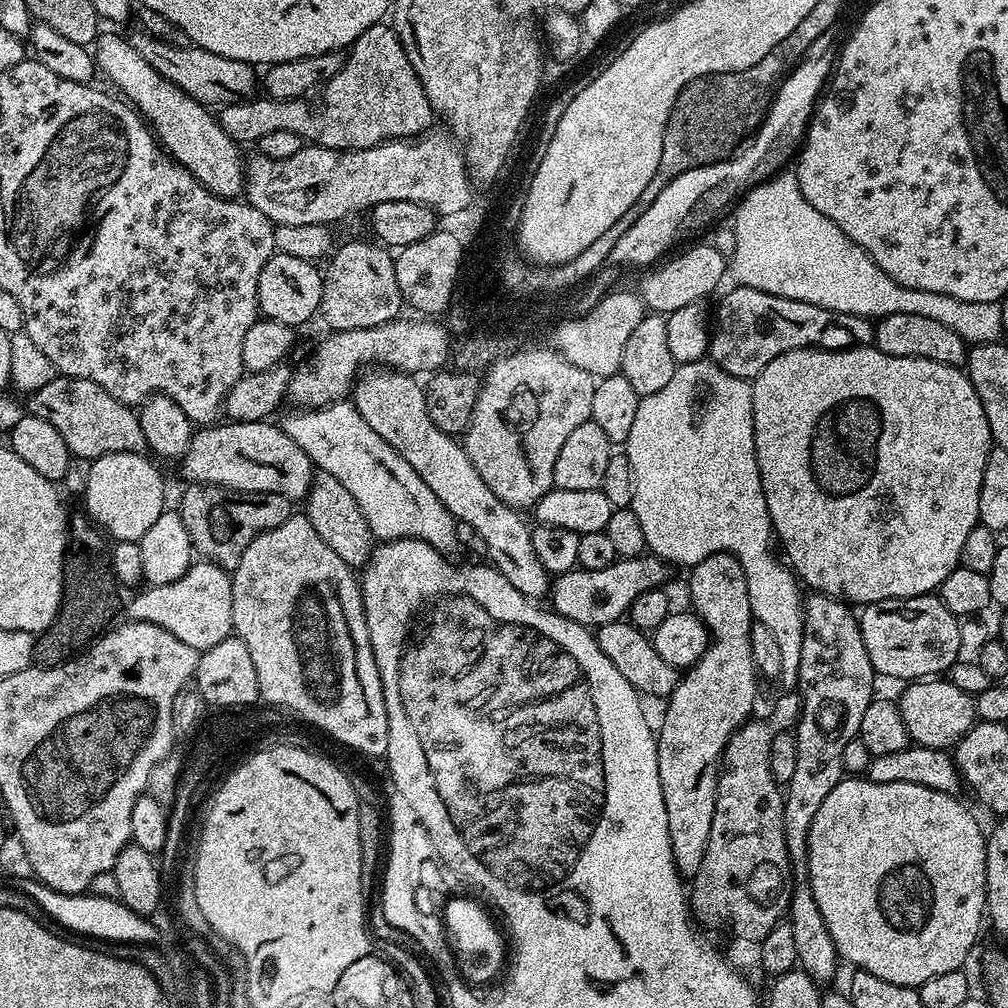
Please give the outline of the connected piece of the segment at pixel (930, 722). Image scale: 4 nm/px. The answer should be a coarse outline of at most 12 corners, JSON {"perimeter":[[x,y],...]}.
{"perimeter":[[925,678],[898,697],[908,739],[951,749],[977,723],[973,693]]}

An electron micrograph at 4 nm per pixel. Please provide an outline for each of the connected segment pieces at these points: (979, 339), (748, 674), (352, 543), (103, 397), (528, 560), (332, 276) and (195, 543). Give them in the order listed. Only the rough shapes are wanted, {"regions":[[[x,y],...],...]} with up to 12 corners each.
{"regions":[[[795,175],[735,205],[741,288],[877,320],[1005,335],[997,302],[903,288]],[[736,556],[691,565],[708,649],[667,697],[658,782],[681,877],[710,842],[726,742],[753,715]],[[317,471],[306,515],[349,568],[374,537],[350,490]],[[53,375],[27,397],[91,462],[143,453],[139,415],[98,382]],[[358,376],[352,403],[528,599],[552,580],[523,515],[494,494],[423,387]],[[339,245],[323,269],[318,316],[332,332],[401,315],[393,253]],[[187,485],[178,511],[205,561],[231,570],[294,514],[282,494]]]}

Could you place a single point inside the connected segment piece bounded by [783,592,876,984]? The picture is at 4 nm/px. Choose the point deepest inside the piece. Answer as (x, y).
(835, 676)

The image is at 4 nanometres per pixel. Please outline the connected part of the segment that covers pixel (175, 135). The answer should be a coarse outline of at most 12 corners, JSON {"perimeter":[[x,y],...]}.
{"perimeter":[[99,33],[96,67],[159,145],[219,196],[244,191],[241,145],[131,39]]}

